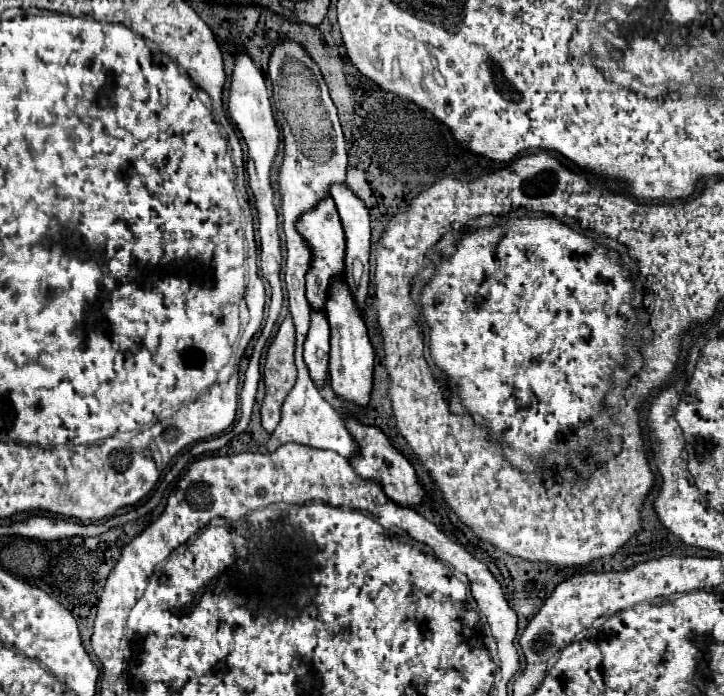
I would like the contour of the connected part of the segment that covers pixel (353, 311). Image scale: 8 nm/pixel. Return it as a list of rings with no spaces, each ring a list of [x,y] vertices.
[[[338,278],[330,284],[330,296],[326,302],[326,316],[332,330],[330,338],[330,384],[338,398],[354,402],[360,408],[370,404],[372,394],[372,366],[374,366],[374,348],[370,346],[364,318],[358,314],[354,298],[348,286]]]

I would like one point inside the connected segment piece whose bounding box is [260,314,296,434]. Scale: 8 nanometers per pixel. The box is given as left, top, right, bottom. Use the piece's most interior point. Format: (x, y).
(279, 373)

